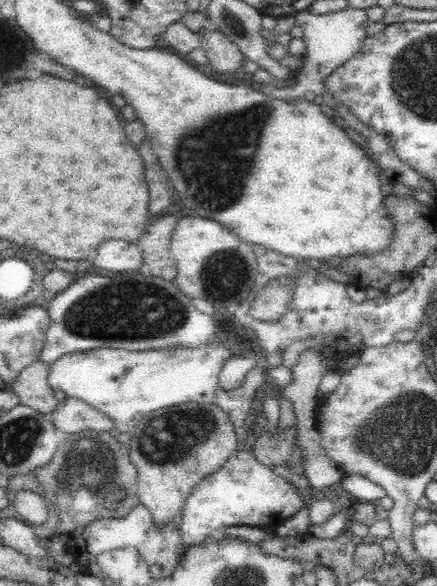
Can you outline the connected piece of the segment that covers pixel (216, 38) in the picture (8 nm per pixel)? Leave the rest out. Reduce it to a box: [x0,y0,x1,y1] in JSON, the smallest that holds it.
[200,30,246,74]

